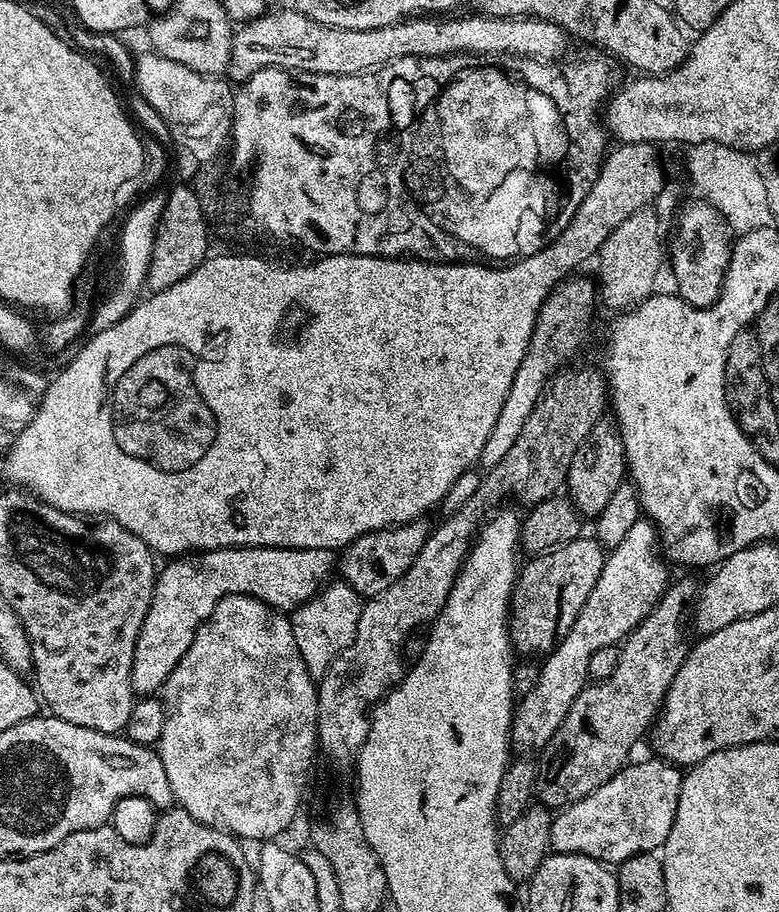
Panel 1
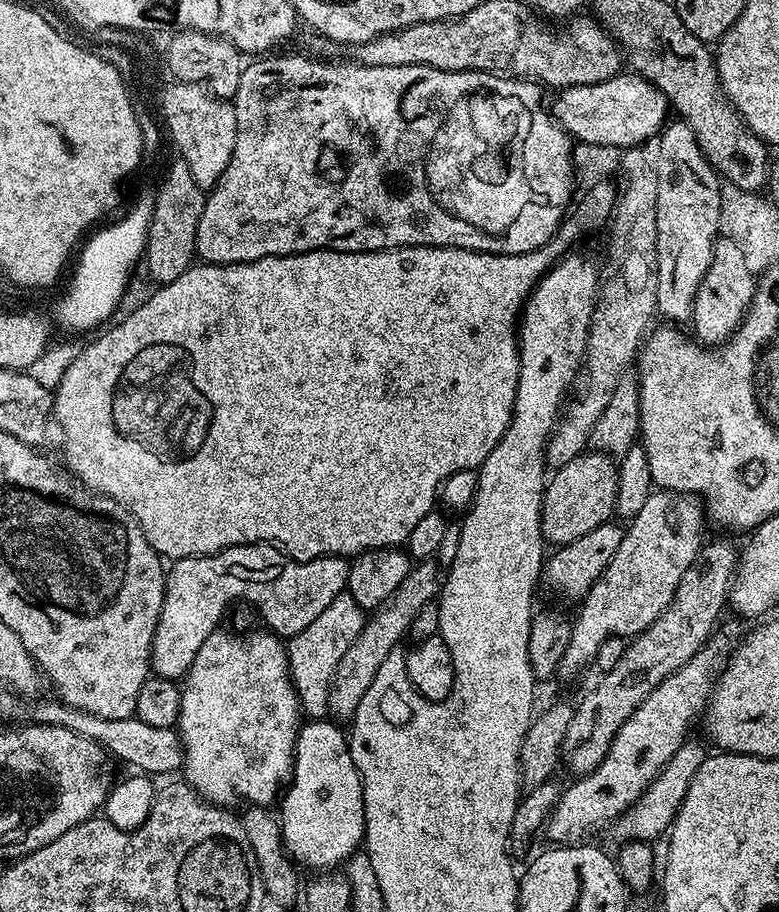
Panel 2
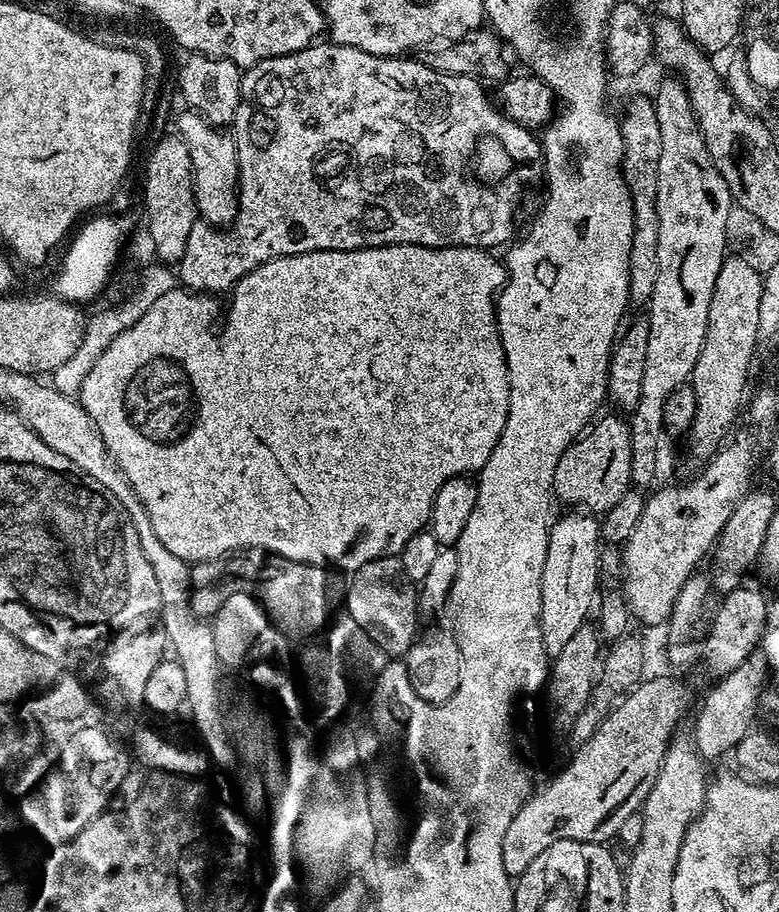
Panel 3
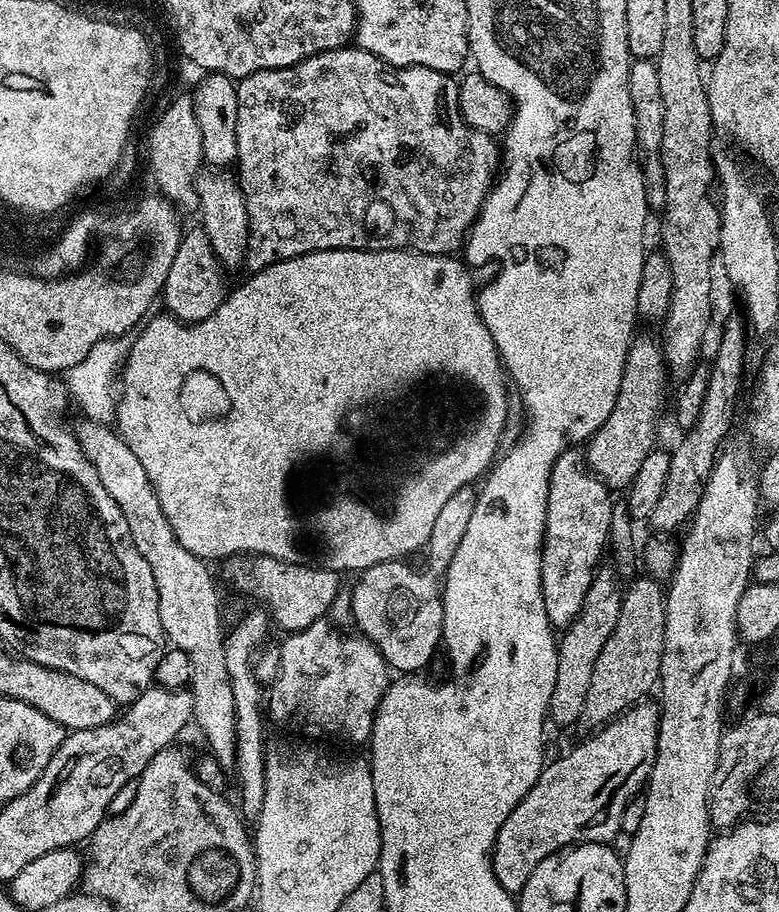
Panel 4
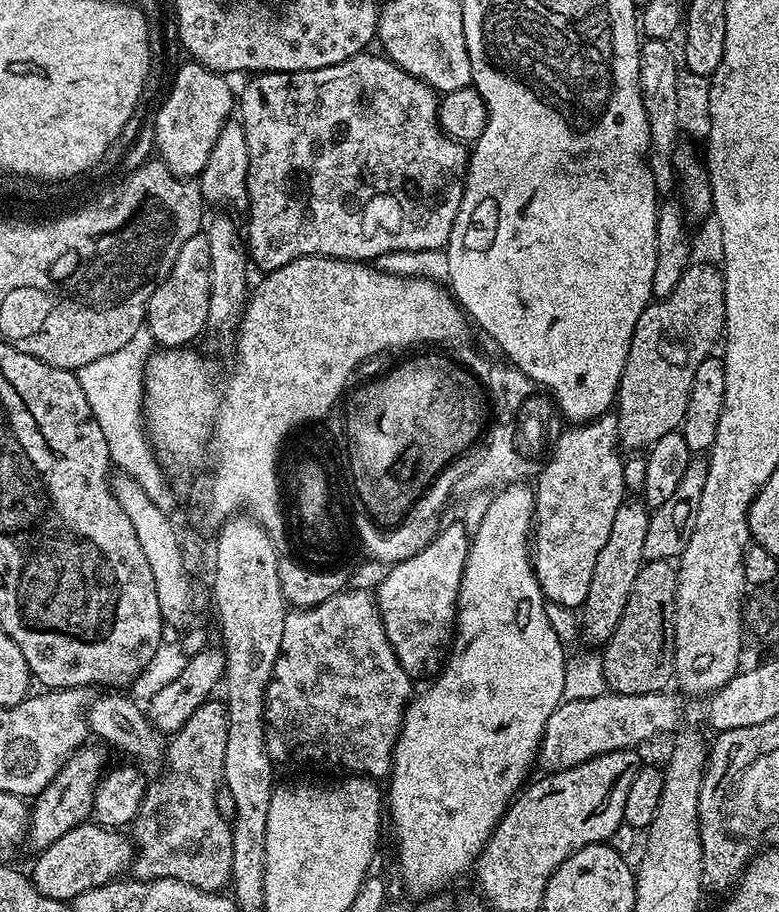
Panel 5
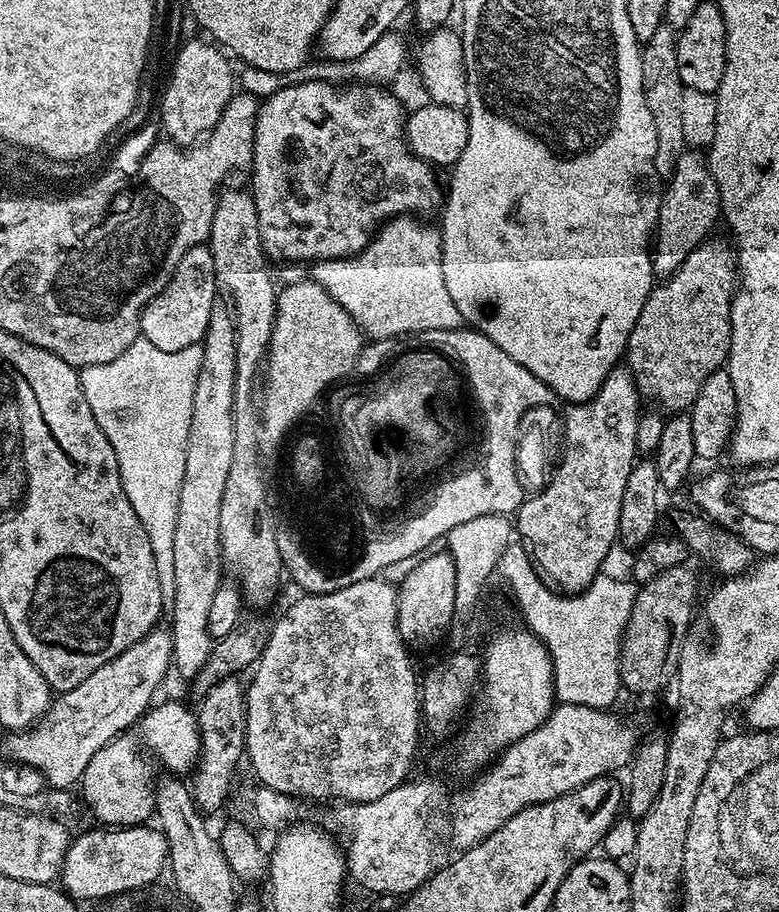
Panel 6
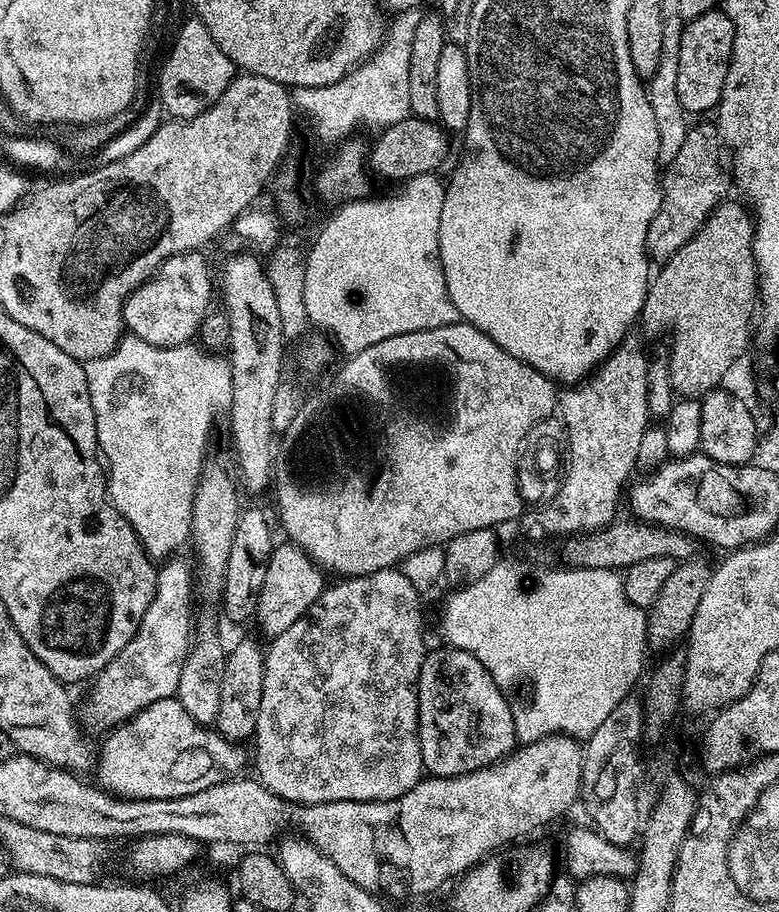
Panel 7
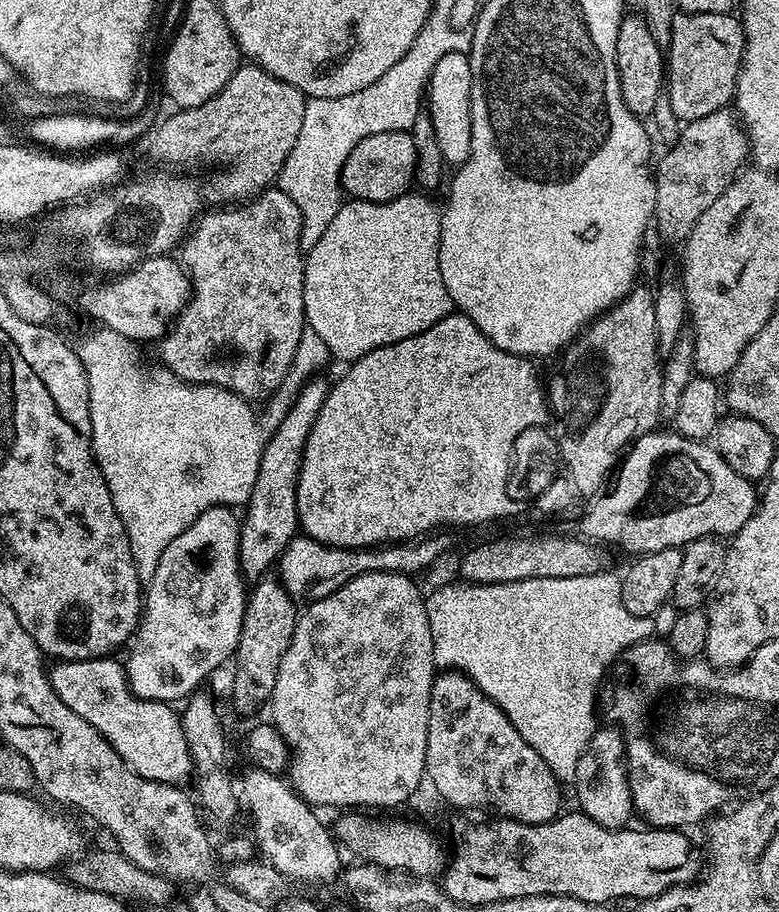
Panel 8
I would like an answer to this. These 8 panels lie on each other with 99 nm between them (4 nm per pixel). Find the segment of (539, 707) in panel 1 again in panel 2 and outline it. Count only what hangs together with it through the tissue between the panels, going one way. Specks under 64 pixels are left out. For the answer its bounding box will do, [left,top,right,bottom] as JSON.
[561,491,706,677]

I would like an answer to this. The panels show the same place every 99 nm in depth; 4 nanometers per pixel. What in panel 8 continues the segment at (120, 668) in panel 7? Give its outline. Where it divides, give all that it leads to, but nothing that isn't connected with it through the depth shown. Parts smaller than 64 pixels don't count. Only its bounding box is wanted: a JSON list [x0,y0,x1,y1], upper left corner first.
[126,506,246,701]

